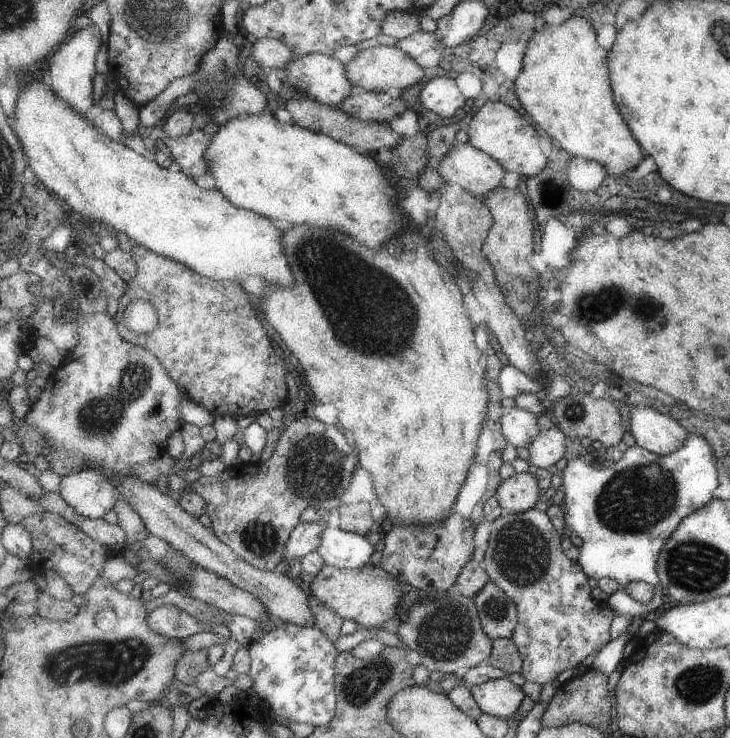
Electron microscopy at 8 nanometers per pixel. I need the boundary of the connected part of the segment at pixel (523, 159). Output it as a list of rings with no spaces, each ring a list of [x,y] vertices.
[[[487,101],[475,114],[467,127],[467,134],[471,144],[489,153],[501,166],[509,172],[521,174],[523,179],[537,176],[547,168],[547,158],[541,150],[541,136],[537,128],[523,118],[521,109],[501,101]]]

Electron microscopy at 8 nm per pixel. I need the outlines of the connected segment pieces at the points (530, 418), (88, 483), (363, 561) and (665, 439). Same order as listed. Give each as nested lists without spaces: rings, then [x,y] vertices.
[[[521,407],[507,409],[497,429],[498,435],[505,438],[515,449],[529,448],[542,431],[539,430],[537,417]]]
[[[97,469],[73,471],[63,476],[60,493],[77,514],[89,519],[103,519],[109,510],[116,508],[121,497],[109,476]]]
[[[327,526],[317,552],[327,566],[357,569],[371,562],[377,548],[365,538],[365,535]]]
[[[629,408],[627,415],[632,439],[643,448],[658,455],[680,451],[690,437],[688,430],[679,423],[676,410],[666,413],[653,408]]]

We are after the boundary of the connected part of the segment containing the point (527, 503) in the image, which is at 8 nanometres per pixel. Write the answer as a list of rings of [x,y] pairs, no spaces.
[[[515,472],[499,484],[495,495],[504,513],[509,514],[535,509],[540,492],[539,482],[533,474]]]

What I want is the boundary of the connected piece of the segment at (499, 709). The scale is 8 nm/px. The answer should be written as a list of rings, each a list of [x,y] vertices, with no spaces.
[[[508,678],[469,686],[484,713],[494,717],[511,718],[525,700],[521,687],[515,686]]]

